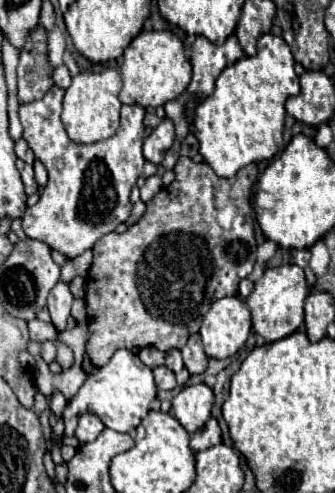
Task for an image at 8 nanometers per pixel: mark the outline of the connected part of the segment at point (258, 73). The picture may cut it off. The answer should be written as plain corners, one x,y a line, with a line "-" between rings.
265,33
257,41
257,55
243,57
223,69
215,83
215,93
197,107
195,127
201,143
199,153
219,177
233,177
249,163
271,159
283,149
285,101
299,93
294,65
285,39

